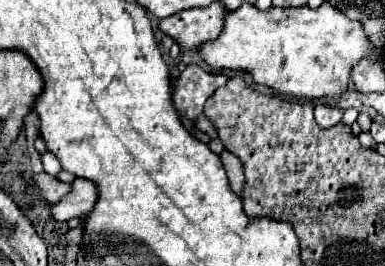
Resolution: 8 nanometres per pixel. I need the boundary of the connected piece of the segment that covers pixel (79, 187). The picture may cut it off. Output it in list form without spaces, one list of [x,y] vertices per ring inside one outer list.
[[[75,178],[71,192],[51,208],[51,216],[55,220],[71,220],[83,218],[97,204],[97,184],[85,178]]]

